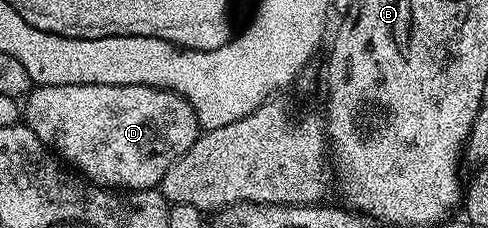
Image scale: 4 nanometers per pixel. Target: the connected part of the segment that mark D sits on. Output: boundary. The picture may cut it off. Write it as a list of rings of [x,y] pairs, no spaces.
[[[110,84],[36,86],[23,99],[22,122],[44,146],[79,171],[87,181],[117,192],[159,187],[166,172],[195,144],[202,130],[191,104],[180,94],[153,86]]]

